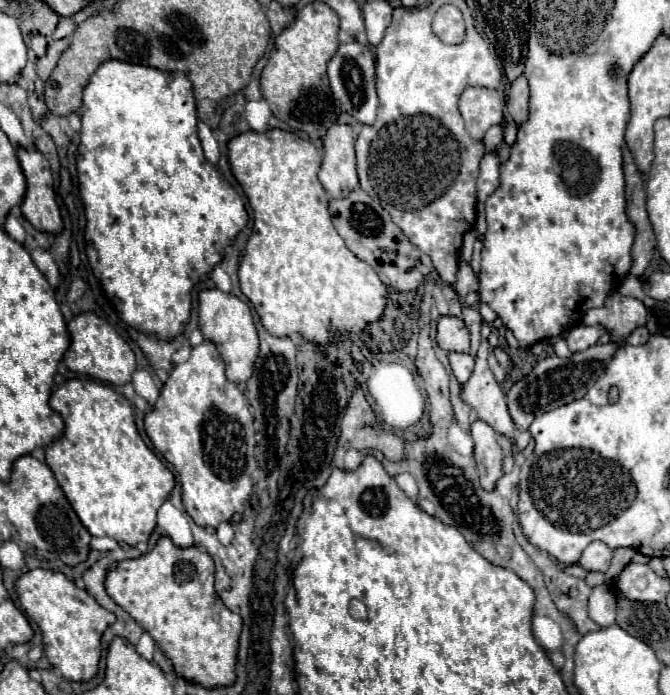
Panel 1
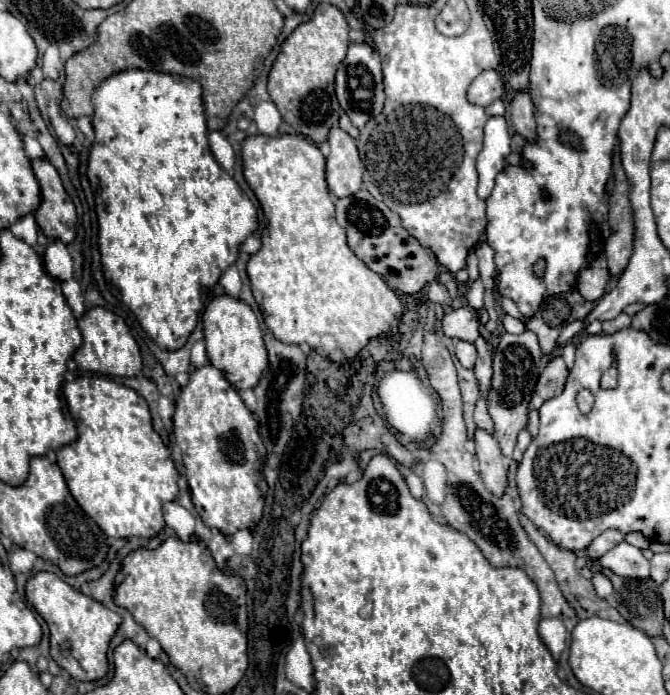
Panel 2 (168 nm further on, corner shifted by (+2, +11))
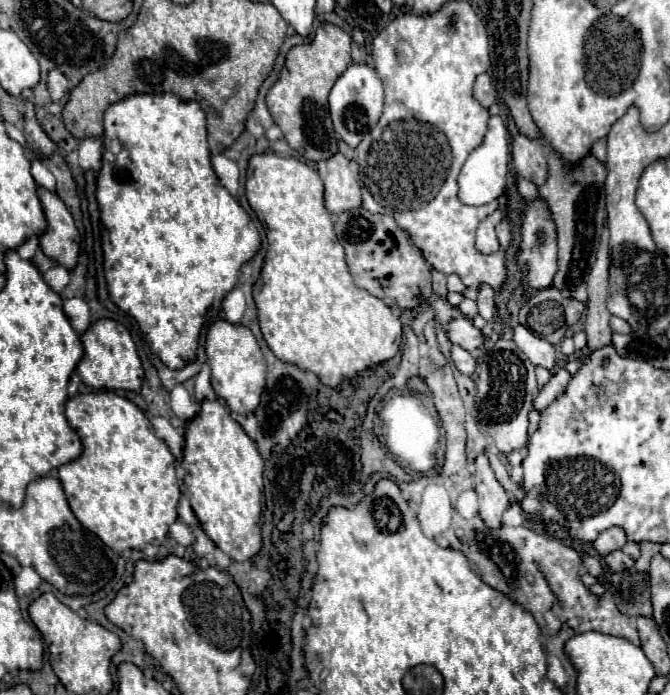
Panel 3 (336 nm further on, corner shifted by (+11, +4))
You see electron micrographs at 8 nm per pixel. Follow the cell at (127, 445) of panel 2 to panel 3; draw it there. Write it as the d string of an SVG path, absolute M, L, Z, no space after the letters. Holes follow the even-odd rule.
M100 390L72 396L66 402L66 418L82 440L82 454L60 466L58 478L78 522L114 552L162 544L168 526L178 516L176 502L180 488L176 458L168 446L156 438L146 414L128 398Z

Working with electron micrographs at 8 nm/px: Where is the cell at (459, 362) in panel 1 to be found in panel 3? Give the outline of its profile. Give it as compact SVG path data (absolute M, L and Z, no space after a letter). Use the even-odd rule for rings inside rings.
M452 346L452 360L454 360L454 366L462 372L462 374L468 374L472 376L474 370L476 370L476 360L460 346Z

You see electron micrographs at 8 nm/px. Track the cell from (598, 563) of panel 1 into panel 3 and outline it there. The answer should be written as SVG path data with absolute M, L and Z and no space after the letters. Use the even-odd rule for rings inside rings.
M608 528L604 530L596 540L594 540L594 550L600 554L600 556L606 556L608 552L614 552L614 550L620 550L624 544L626 544L626 534L622 528Z

